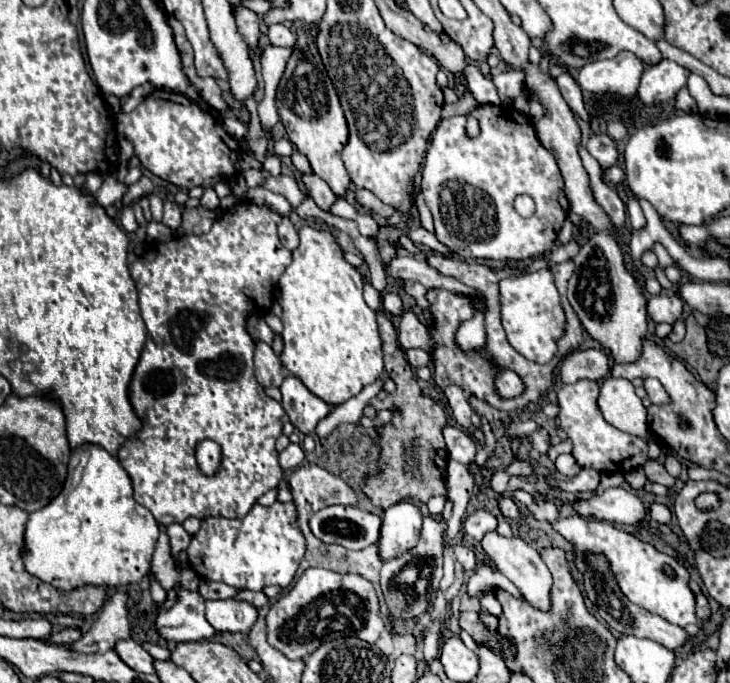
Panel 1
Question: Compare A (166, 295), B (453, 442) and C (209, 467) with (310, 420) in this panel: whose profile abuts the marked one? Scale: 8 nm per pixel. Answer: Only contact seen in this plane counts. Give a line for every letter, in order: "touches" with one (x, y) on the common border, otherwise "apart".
A: touches (282, 409)
B: apart
C: apart

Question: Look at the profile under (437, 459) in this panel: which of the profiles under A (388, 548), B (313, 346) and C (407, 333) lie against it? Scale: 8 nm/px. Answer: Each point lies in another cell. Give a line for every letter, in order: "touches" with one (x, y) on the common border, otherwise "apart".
A: touches (401, 501)
B: touches (381, 342)
C: touches (397, 337)

